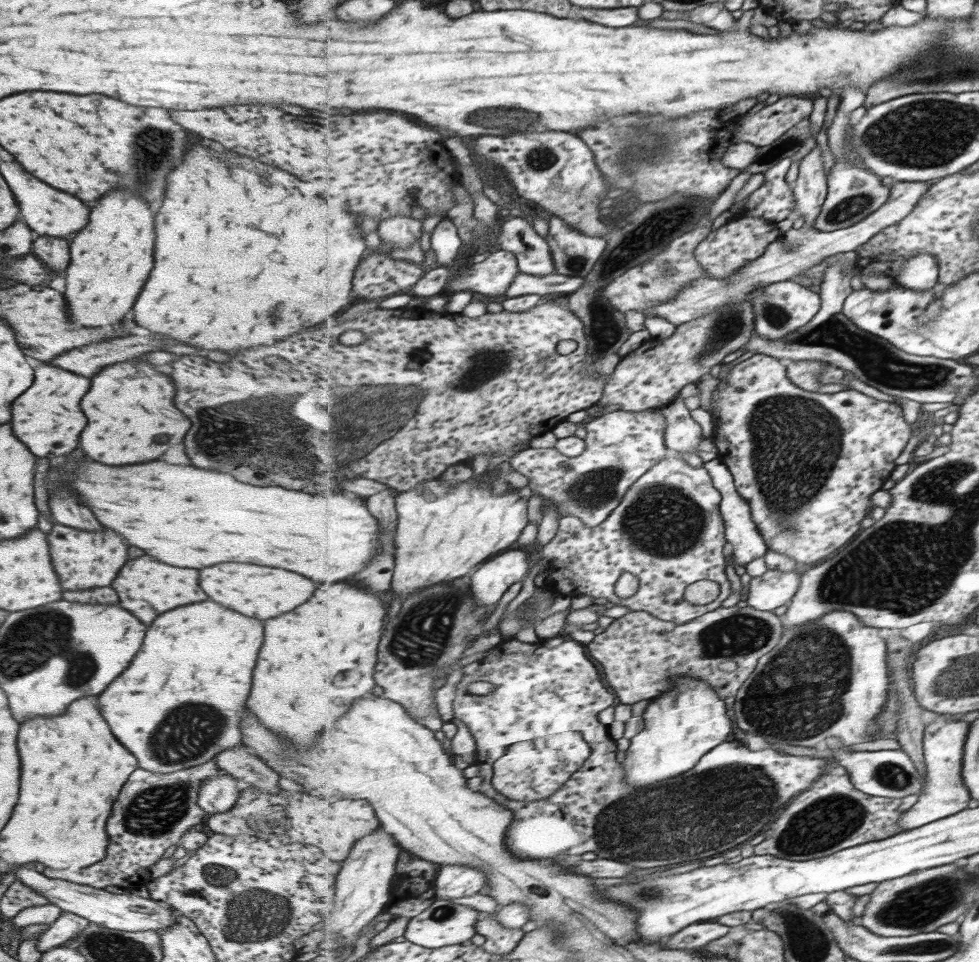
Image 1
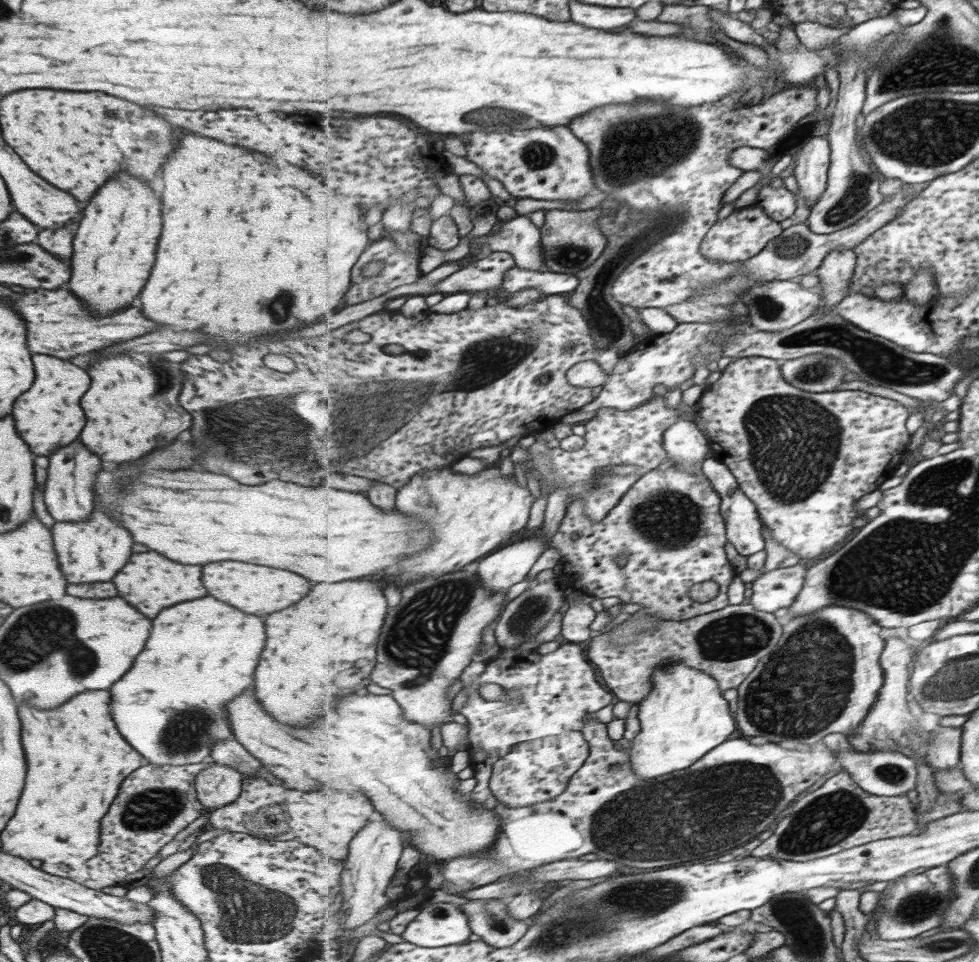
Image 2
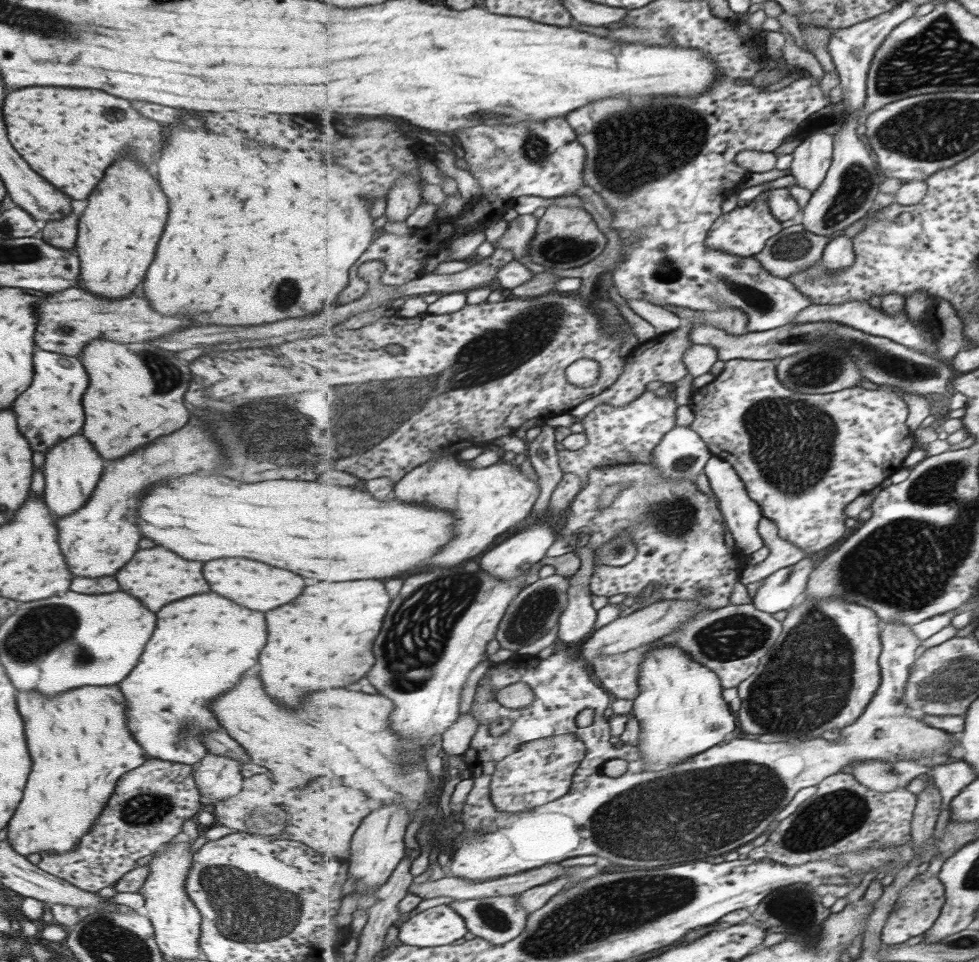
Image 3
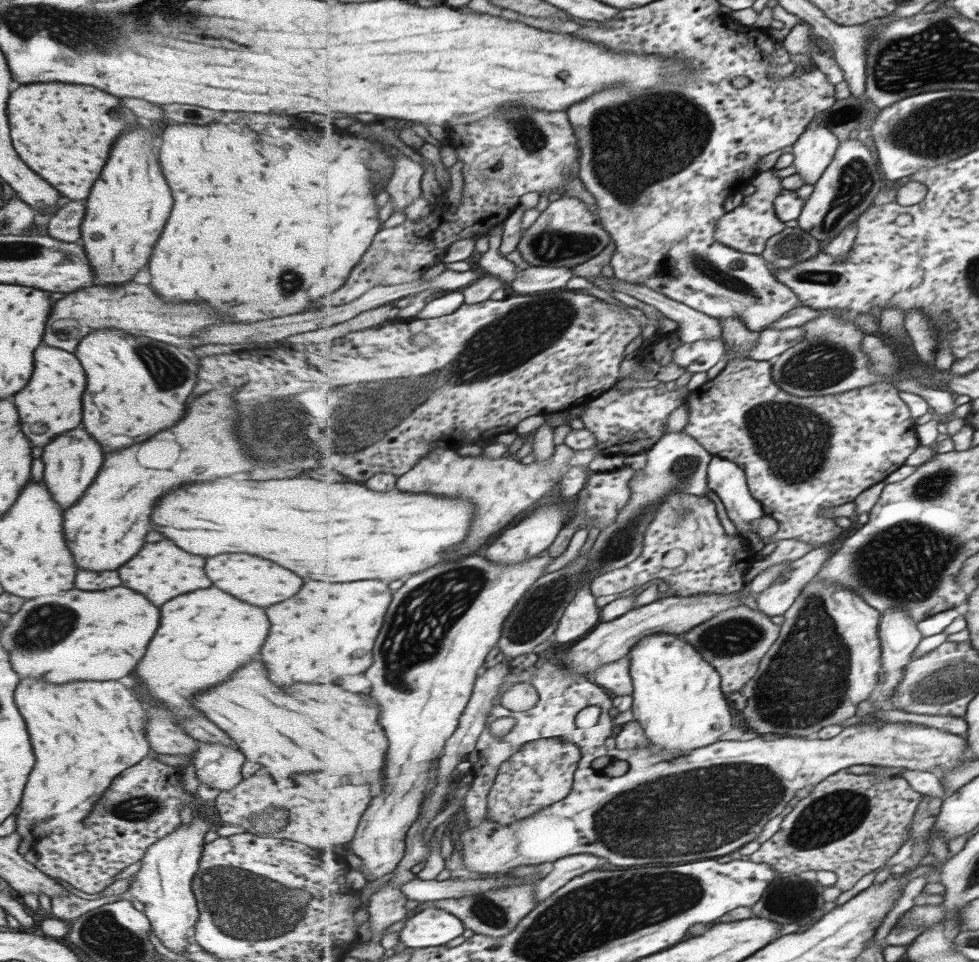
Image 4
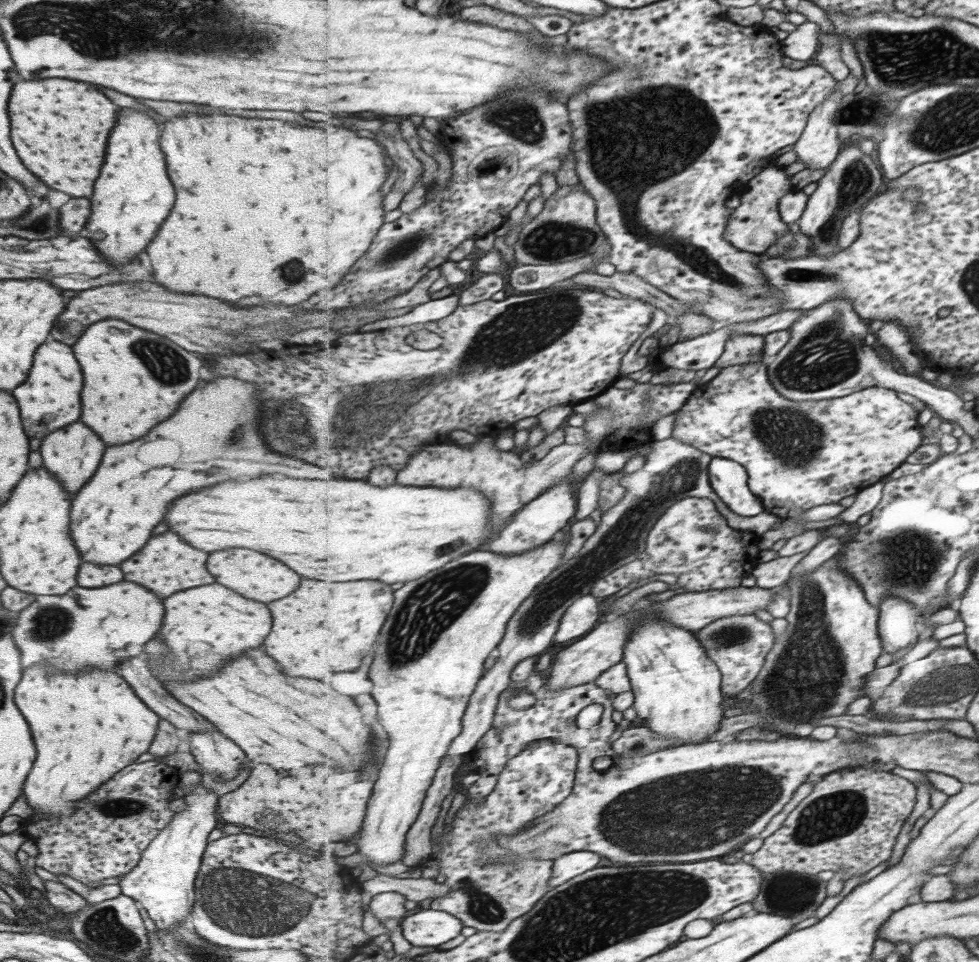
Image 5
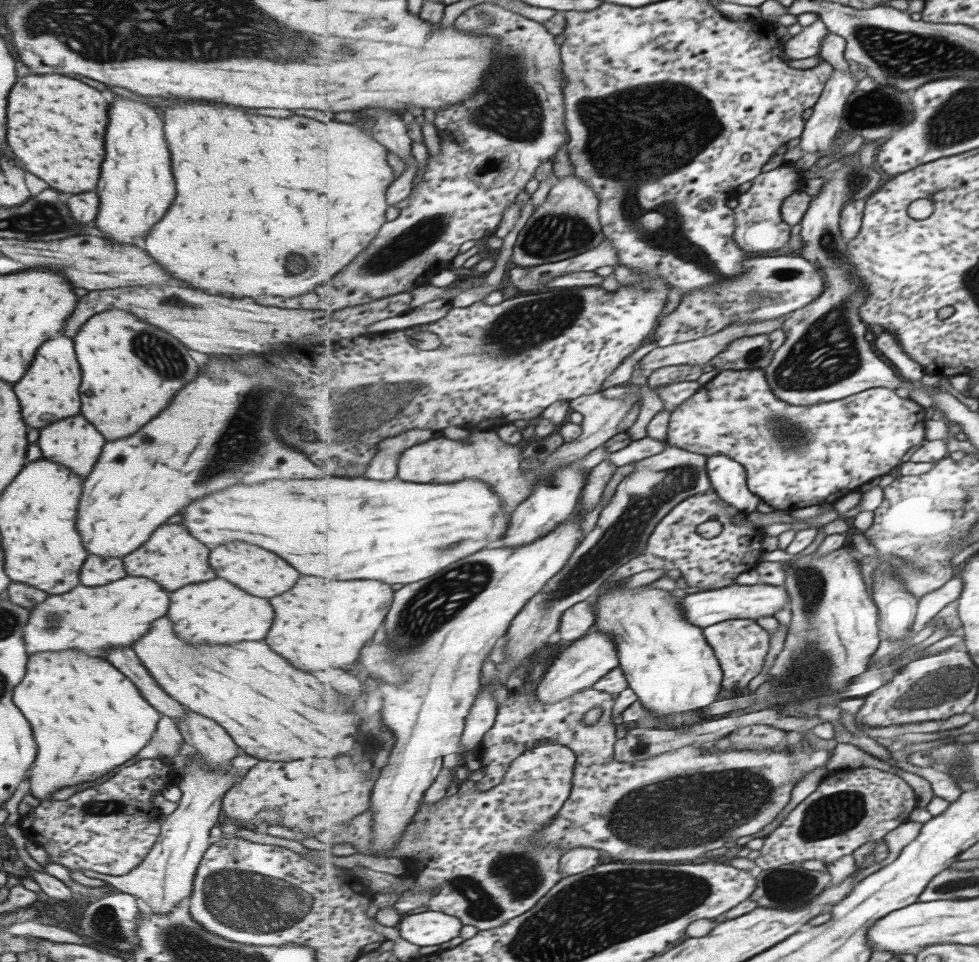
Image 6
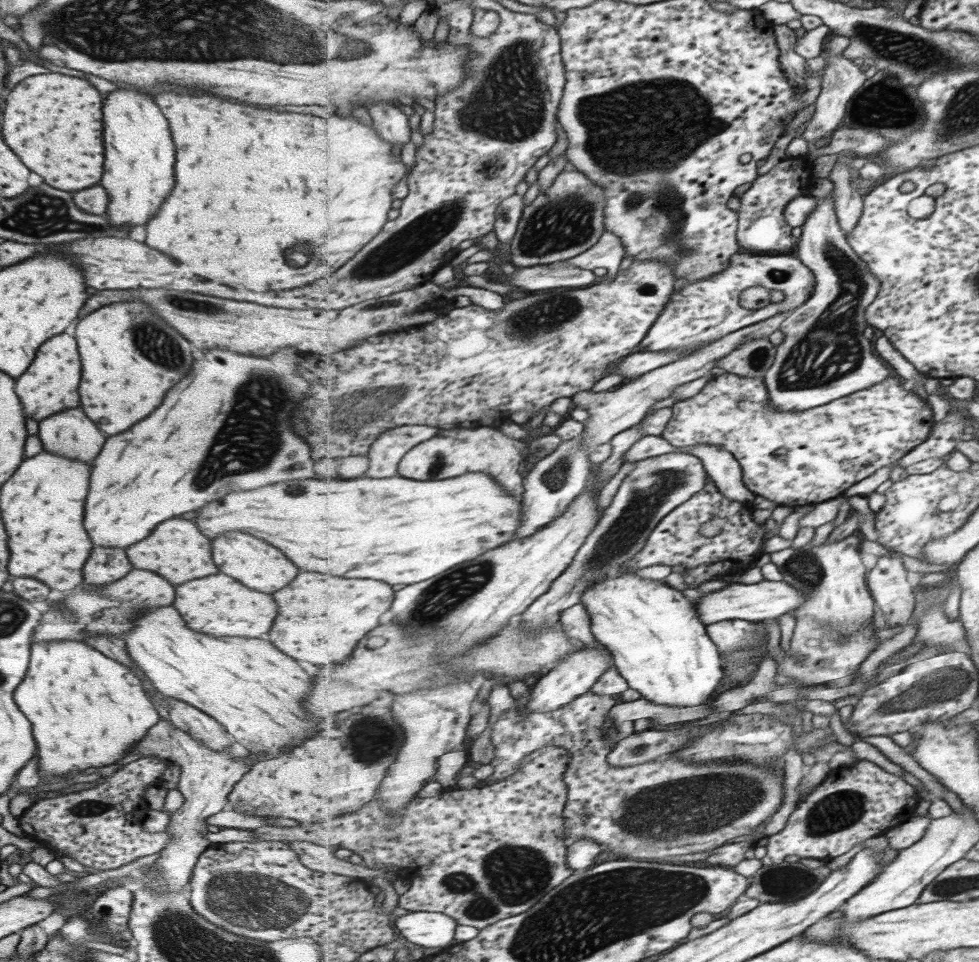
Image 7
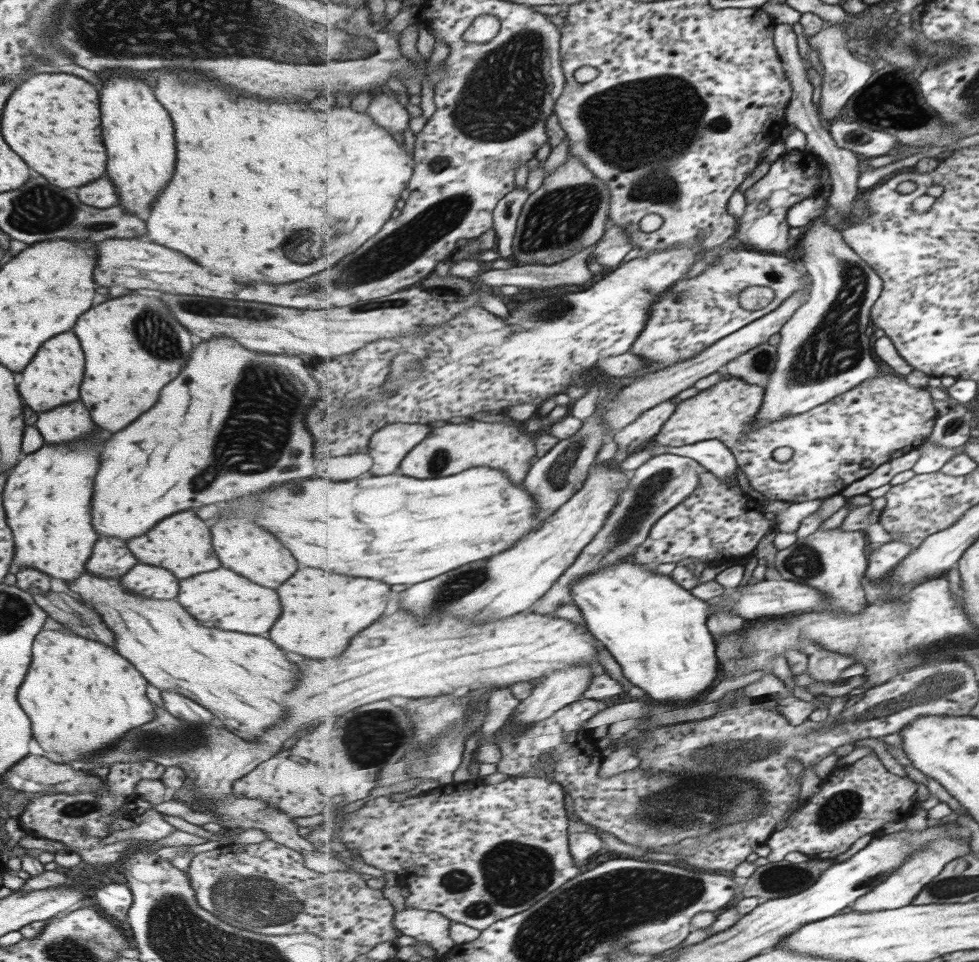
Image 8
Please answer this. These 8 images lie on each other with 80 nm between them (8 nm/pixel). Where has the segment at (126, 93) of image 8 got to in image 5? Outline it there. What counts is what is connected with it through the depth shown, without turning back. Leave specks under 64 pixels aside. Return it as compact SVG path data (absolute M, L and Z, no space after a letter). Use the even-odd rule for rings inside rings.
M119 110L117 122L109 132L107 138L107 152L105 160L101 164L101 172L93 184L93 194L91 194L91 210L89 210L89 200L87 198L71 198L67 200L59 211L58 227L59 235L75 237L84 226L91 232L87 237L99 251L100 255L112 265L124 265L129 261L134 261L137 254L146 246L147 242L153 238L155 230L159 224L165 220L169 214L169 208L173 204L173 186L165 174L165 160L159 148L159 128L155 120L143 112L137 110Z

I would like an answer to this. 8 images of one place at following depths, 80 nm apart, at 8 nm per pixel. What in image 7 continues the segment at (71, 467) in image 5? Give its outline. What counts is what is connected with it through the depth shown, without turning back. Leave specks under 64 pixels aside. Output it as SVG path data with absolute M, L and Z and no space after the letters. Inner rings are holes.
M69 408L67 412L57 412L51 418L43 418L39 422L37 436L43 450L65 458L79 459L89 466L105 440L95 424L85 418L81 408Z

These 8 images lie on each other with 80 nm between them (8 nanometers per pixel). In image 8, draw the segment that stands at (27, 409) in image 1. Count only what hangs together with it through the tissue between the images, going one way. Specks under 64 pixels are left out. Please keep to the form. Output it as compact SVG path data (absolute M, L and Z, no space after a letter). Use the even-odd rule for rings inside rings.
M63 332L45 340L31 362L21 372L21 384L17 386L19 396L33 412L45 412L55 406L73 402L79 398L79 384L83 378L83 354L77 338L71 332Z

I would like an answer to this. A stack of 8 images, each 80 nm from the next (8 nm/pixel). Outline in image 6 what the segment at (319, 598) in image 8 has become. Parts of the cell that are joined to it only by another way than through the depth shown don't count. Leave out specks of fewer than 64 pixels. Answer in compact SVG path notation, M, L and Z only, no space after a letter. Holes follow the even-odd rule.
M301 576L293 588L289 588L289 592L271 598L269 604L273 606L275 616L265 636L267 646L303 672L335 670L347 668L359 660L361 648L375 636L375 632L385 622L385 616L389 614L393 604L393 588L391 584L379 580L325 580L315 576Z

